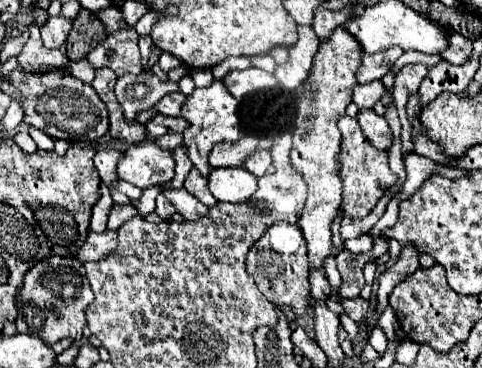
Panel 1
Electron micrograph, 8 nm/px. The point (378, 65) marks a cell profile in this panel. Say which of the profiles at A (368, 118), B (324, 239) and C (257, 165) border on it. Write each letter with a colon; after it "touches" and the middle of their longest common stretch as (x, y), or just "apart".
A: apart
B: touches (359, 68)
C: apart

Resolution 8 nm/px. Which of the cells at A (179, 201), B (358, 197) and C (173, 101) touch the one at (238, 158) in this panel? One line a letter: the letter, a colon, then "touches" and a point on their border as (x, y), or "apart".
A: apart
B: apart
C: apart

